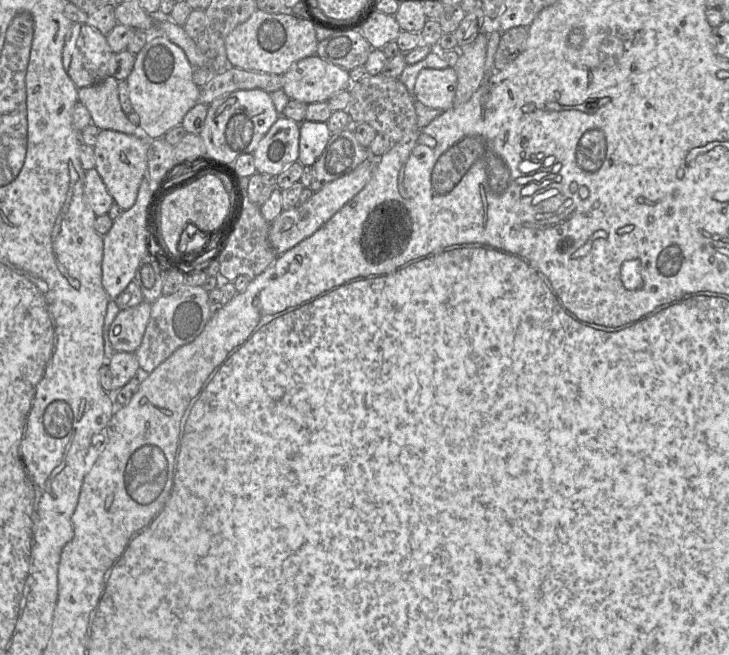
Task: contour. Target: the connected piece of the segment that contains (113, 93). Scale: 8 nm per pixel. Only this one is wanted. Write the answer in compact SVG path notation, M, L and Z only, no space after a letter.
M113 76L78 90L78 100L89 110L92 123L101 130L119 131L125 134L139 134L121 108L118 94L119 81Z

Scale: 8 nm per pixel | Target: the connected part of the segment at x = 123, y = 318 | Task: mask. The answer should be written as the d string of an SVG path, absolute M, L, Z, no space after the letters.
M142 303L121 309L108 331L108 337L115 352L134 353L140 346L151 313L151 303Z

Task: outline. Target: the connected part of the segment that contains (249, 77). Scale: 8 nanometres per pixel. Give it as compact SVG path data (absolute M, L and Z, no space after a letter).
M230 67L224 71L216 71L207 84L199 87L199 103L210 105L214 100L238 90L261 89L272 93L282 90L282 86L282 75Z

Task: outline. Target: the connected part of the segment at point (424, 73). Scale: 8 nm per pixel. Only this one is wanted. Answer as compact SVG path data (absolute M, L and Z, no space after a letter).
M453 67L422 69L416 78L414 99L433 109L450 110L455 106L457 81Z

